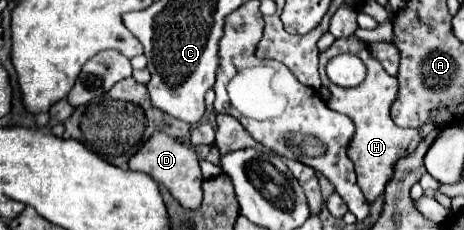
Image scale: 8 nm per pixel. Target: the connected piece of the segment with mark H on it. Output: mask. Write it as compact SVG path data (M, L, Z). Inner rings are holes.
M356 36L350 38L338 38L330 50L320 54L320 78L322 78L322 86L326 86L330 90L330 98L326 100L328 108L346 114L348 118L352 118L356 132L352 136L352 144L348 144L348 158L352 158L354 166L356 166L356 174L358 174L358 186L362 190L362 194L366 196L368 204L372 204L374 200L378 200L384 194L384 188L388 184L388 180L392 178L392 164L396 164L396 160L408 156L408 152L414 152L416 146L422 142L422 134L420 128L414 130L404 130L398 128L392 118L390 118L390 108L398 96L398 80L394 76L390 76L382 64L370 54L370 48L366 42L362 42ZM342 52L350 52L350 54L358 54L358 58L362 58L362 62L368 68L368 76L364 80L364 84L356 86L356 88L340 88L336 84L332 84L324 72L326 64L330 58L342 54Z

